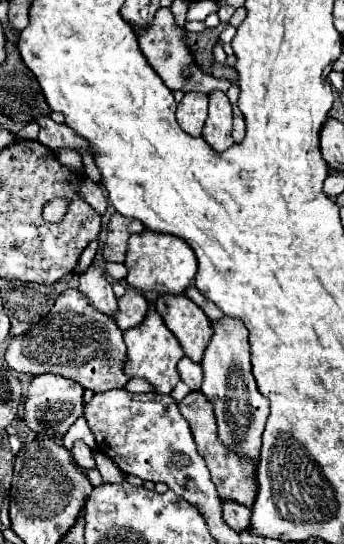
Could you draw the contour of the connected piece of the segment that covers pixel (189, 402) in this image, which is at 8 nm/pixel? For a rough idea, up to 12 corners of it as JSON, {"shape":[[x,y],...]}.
{"shape":[[191,391],[178,408],[221,499],[251,507],[253,463],[217,437],[213,405]]}

